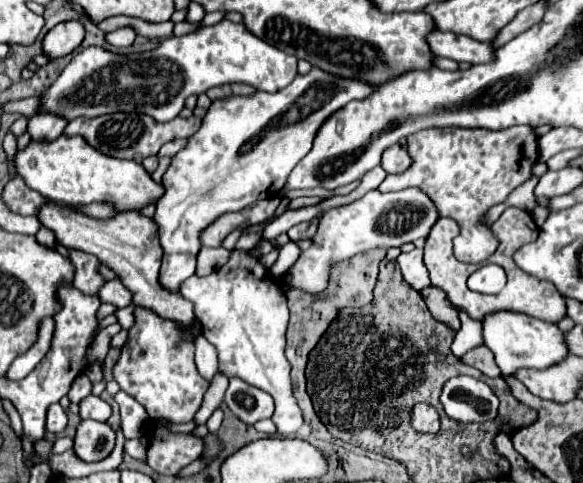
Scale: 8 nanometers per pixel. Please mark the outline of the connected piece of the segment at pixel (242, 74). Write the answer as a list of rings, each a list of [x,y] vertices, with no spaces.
[[[220,21],[184,37],[164,39],[158,49],[130,57],[88,47],[74,55],[56,83],[44,93],[40,111],[54,111],[68,121],[80,115],[98,117],[118,111],[136,111],[156,121],[170,121],[184,109],[186,97],[200,95],[216,85],[248,83],[254,89],[276,93],[296,77],[296,61],[294,55],[278,51],[246,31],[242,23]]]

